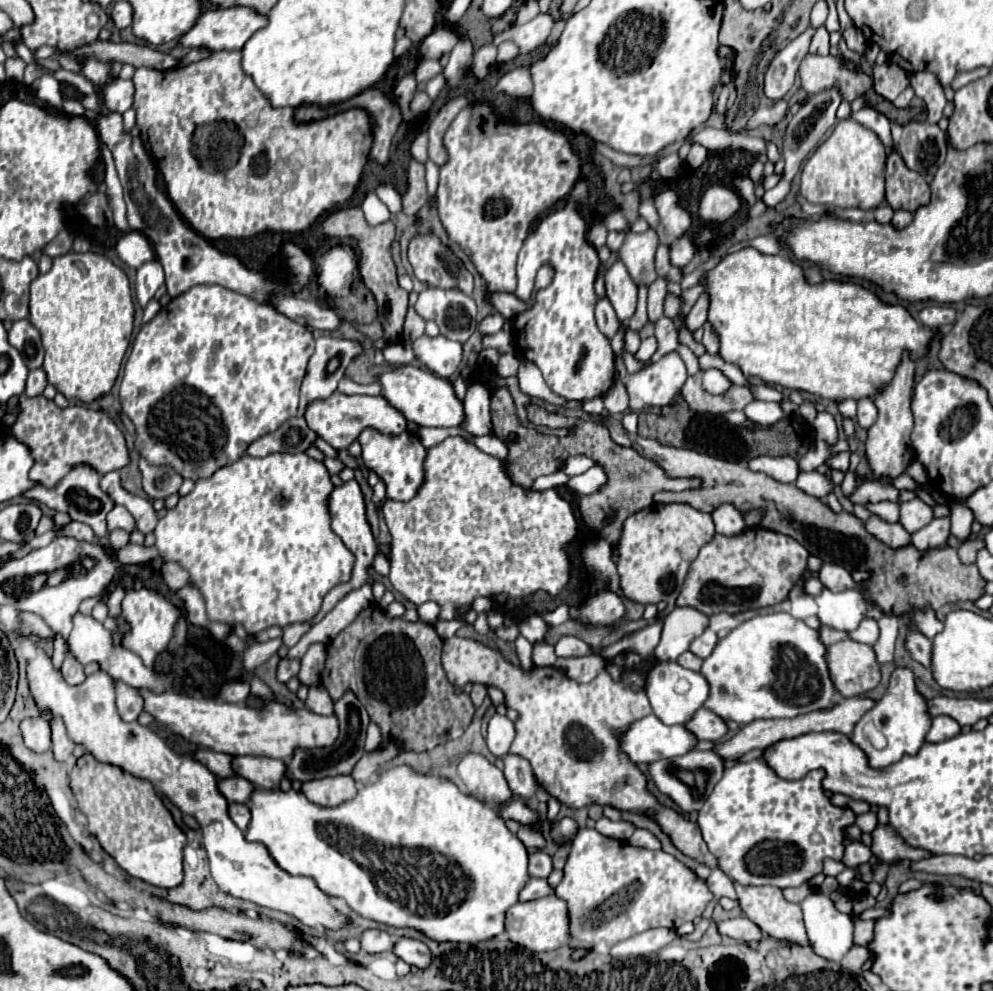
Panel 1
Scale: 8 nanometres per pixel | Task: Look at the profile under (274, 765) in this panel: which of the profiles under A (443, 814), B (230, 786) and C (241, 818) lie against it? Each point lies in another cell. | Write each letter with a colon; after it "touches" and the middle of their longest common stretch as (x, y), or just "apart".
A: touches (266, 789)
B: touches (246, 779)
C: apart

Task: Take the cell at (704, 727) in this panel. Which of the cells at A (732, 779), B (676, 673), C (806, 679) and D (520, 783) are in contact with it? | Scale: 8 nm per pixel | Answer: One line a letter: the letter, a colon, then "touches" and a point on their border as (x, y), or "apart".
A: apart
B: touches (693, 714)
C: touches (715, 713)
D: apart

